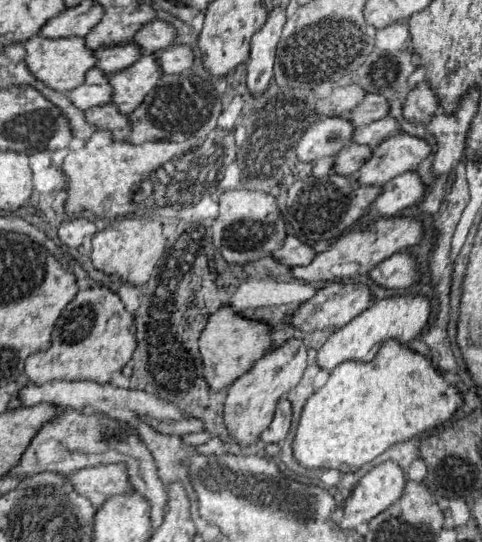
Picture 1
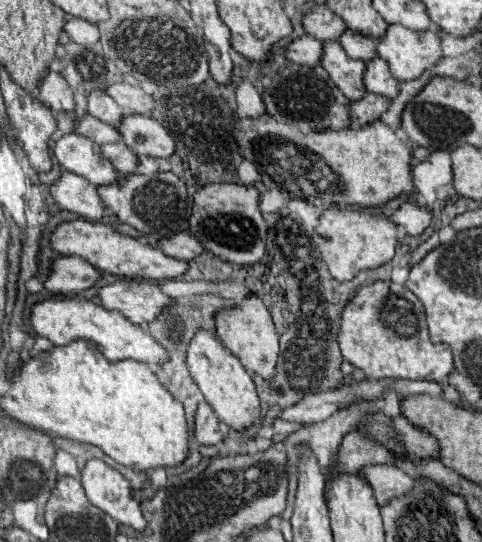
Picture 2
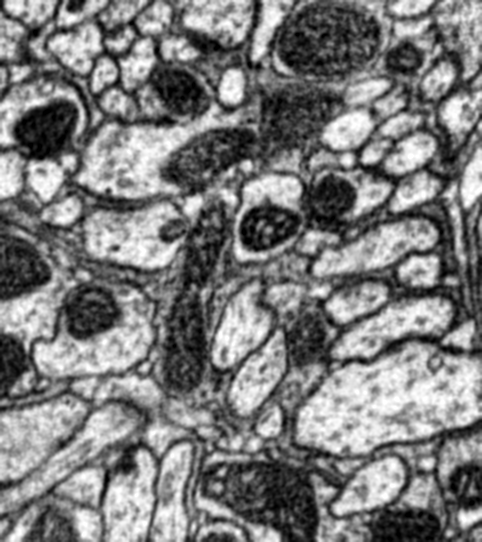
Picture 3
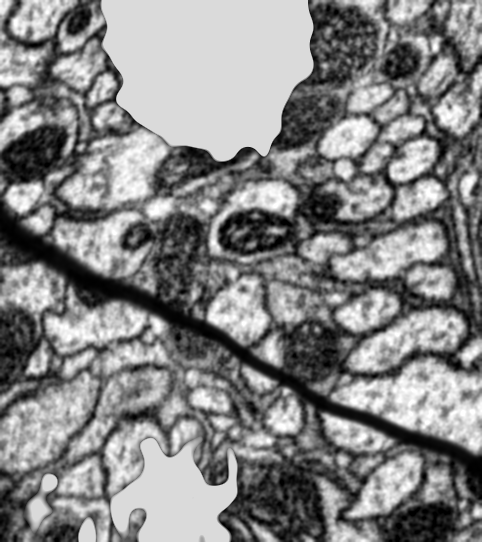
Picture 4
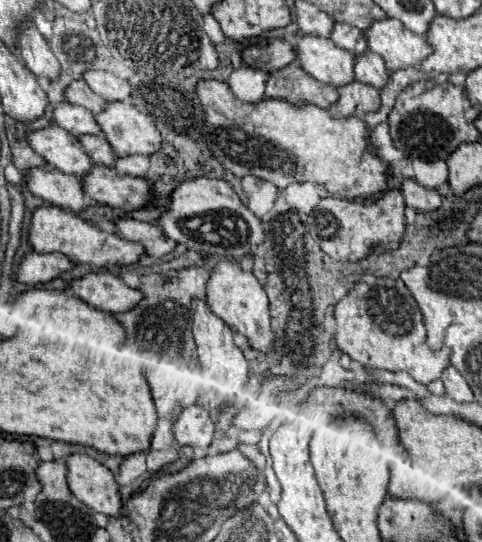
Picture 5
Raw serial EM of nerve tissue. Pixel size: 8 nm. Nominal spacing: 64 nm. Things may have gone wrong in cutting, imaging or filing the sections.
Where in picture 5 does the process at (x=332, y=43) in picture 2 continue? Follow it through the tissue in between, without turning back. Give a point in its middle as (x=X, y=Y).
(x=322, y=61)

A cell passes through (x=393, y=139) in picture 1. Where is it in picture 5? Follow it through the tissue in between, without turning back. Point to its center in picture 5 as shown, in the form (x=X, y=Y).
(x=57, y=148)

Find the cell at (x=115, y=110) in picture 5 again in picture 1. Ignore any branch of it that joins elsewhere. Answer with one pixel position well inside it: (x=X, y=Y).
(x=328, y=135)

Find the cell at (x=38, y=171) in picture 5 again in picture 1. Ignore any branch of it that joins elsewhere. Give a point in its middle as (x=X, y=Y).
(x=401, y=192)

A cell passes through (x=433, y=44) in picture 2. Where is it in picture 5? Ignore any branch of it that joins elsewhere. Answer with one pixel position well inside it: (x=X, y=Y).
(x=387, y=37)

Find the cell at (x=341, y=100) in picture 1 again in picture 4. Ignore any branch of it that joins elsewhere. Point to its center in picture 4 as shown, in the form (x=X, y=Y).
(x=365, y=101)

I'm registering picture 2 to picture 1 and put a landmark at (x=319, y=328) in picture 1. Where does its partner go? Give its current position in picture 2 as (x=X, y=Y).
(x=172, y=329)

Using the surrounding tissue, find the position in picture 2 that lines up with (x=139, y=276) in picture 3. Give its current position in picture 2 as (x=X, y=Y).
(x=353, y=277)

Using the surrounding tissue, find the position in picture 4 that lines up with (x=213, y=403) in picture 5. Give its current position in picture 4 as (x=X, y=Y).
(x=271, y=395)

